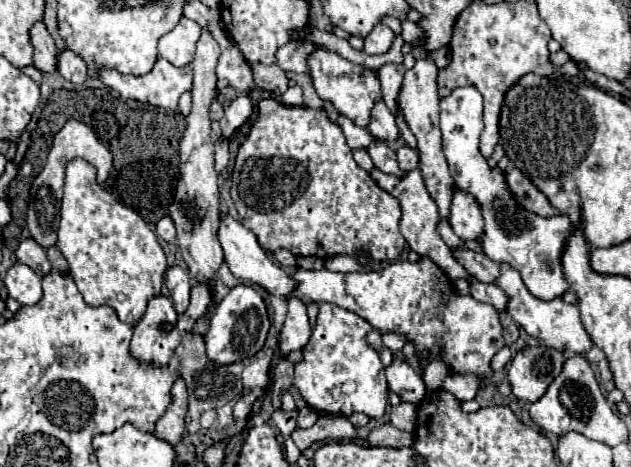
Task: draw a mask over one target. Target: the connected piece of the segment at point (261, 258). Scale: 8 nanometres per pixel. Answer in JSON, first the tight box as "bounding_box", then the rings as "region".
{"bounding_box":[219,216,299,300],"region":[[[223,216],[221,218],[221,226],[219,226],[219,242],[223,246],[223,254],[225,254],[225,262],[231,270],[231,274],[235,278],[241,278],[241,280],[249,280],[253,284],[259,284],[261,288],[265,288],[269,294],[275,294],[283,300],[289,300],[293,290],[297,290],[299,282],[287,274],[281,266],[277,266],[269,256],[267,252],[259,246],[255,234],[251,230],[247,230],[241,222],[233,220],[231,216]]]}

